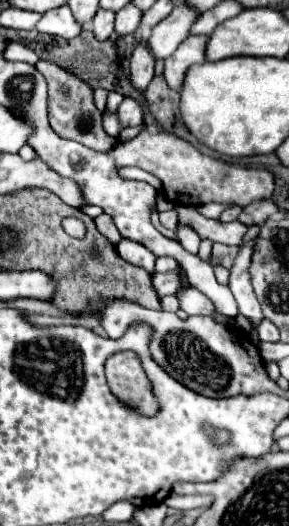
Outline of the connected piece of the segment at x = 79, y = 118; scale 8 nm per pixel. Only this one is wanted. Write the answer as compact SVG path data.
M39 60L35 66L45 76L47 86L49 86L49 122L51 122L53 130L61 138L75 140L97 152L109 152L113 148L113 144L117 144L117 138L105 134L105 130L101 126L101 112L93 104L93 90L85 82L81 82L77 76L69 74L67 70L59 68L53 62Z

